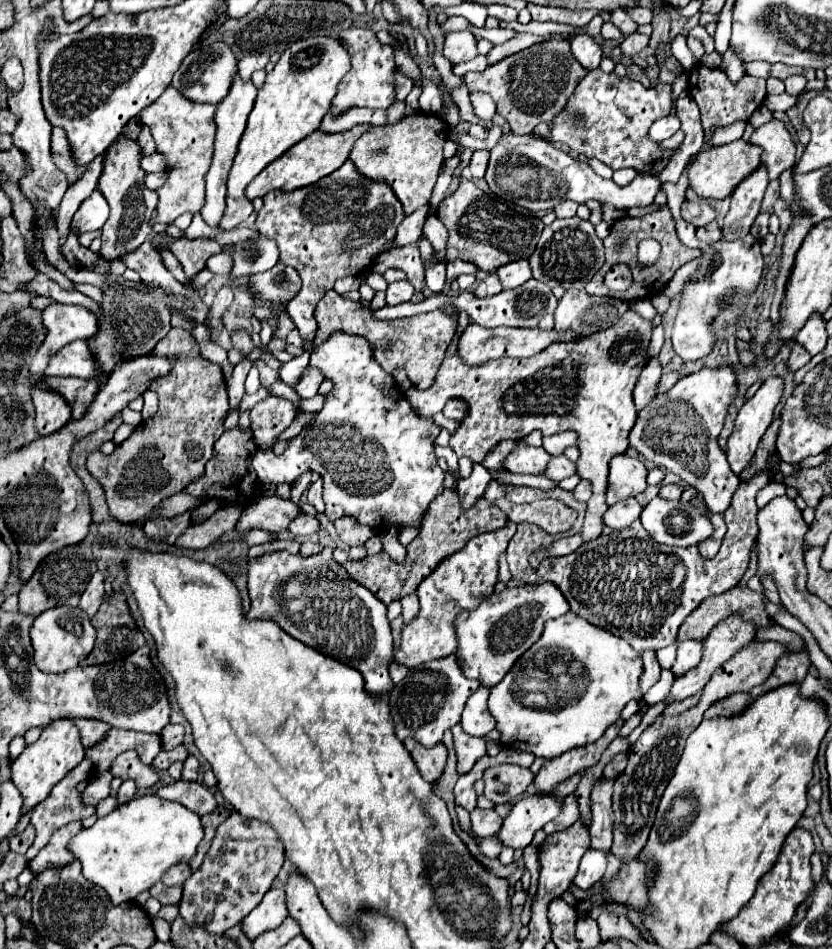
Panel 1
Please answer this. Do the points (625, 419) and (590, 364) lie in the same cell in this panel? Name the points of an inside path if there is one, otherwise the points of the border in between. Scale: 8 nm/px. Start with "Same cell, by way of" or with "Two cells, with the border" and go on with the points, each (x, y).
Same cell, by way of (622, 412)

